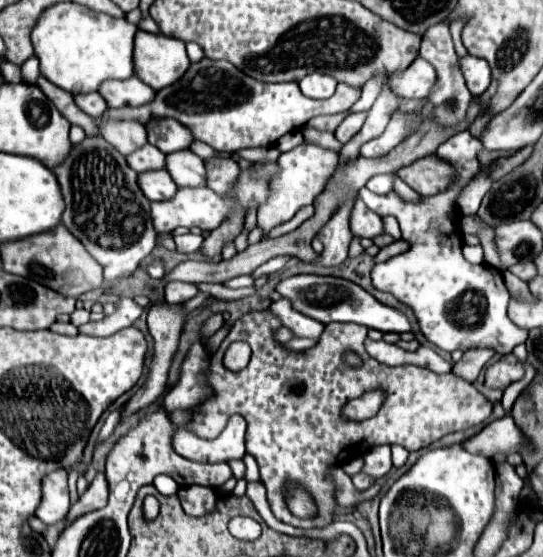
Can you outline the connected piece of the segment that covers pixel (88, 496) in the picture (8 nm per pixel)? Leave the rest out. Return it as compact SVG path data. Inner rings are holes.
M101 473L101 479L95 479L89 489L83 493L83 497L77 501L77 505L71 507L71 511L67 513L67 521L73 521L89 511L101 509L107 505L107 481L105 475Z

